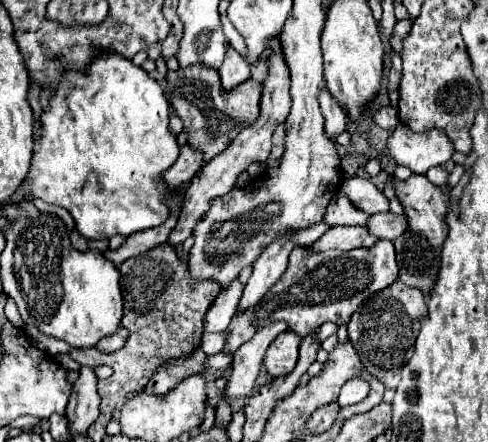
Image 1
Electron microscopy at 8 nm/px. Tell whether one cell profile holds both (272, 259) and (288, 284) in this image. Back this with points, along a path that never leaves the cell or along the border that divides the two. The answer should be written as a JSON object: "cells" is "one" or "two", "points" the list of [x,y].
{"cells":"two","points":[[255,306],[262,302],[267,291],[270,291],[270,288],[285,273],[293,249],[300,246],[310,248]]}

